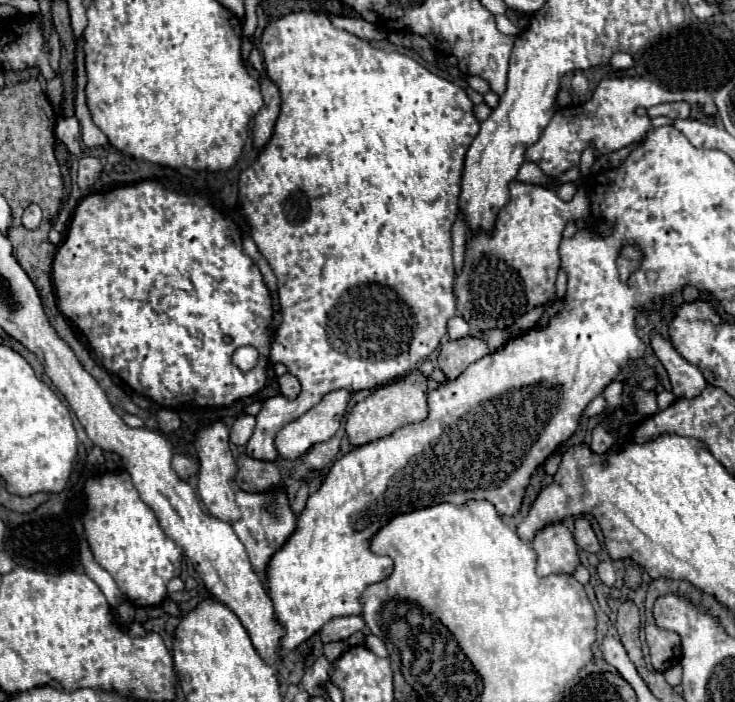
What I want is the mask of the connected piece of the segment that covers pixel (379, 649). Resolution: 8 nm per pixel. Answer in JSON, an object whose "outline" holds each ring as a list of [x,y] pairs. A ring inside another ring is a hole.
{"outline":[[[368,634],[368,636],[366,636],[366,646],[368,646],[374,654],[378,654],[378,656],[382,656],[382,658],[388,656],[384,642],[382,642],[378,636],[374,636],[374,634]]]}

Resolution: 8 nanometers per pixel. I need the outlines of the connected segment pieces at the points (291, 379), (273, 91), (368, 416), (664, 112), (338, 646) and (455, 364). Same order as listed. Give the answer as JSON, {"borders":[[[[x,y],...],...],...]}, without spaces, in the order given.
{"borders":[[[[284,374],[278,378],[278,384],[280,384],[280,394],[288,400],[294,400],[298,394],[300,394],[300,382],[296,376],[292,374]]],[[[244,38],[242,40],[242,56],[248,62],[250,76],[260,80],[260,90],[262,90],[262,98],[264,98],[264,106],[258,110],[258,116],[254,120],[254,142],[258,148],[262,148],[274,132],[274,124],[276,124],[276,118],[280,112],[280,92],[278,92],[278,86],[270,78],[260,78],[260,72],[252,68],[252,64],[248,60],[250,50],[252,50],[252,42],[248,38]]],[[[418,370],[410,372],[408,376],[394,380],[378,390],[374,390],[366,400],[358,402],[346,420],[346,434],[352,446],[364,446],[368,442],[380,440],[384,436],[390,436],[394,430],[412,424],[422,422],[428,416],[428,404],[426,404],[426,376],[422,376]]],[[[680,100],[680,102],[666,102],[666,104],[658,104],[654,108],[648,108],[648,116],[656,118],[656,116],[668,116],[668,118],[688,118],[690,114],[690,104]]],[[[330,642],[330,644],[324,644],[324,656],[326,656],[328,662],[334,662],[346,648],[348,648],[346,642]]],[[[460,338],[460,340],[448,340],[442,344],[442,350],[438,354],[438,366],[446,374],[446,378],[458,378],[472,362],[486,356],[490,350],[484,340],[480,338]]]]}

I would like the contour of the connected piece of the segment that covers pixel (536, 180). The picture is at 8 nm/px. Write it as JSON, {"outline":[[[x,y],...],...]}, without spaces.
{"outline":[[[524,162],[518,170],[516,180],[520,182],[528,182],[528,184],[548,184],[548,176],[534,164],[534,162]]]}

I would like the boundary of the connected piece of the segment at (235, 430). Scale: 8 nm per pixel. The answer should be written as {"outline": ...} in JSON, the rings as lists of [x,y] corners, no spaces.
{"outline":[[[250,414],[238,416],[238,420],[236,420],[236,422],[232,424],[232,428],[230,428],[230,440],[232,440],[236,446],[244,446],[244,444],[250,440],[250,436],[252,436],[254,426],[256,426],[254,416],[250,416]]]}

